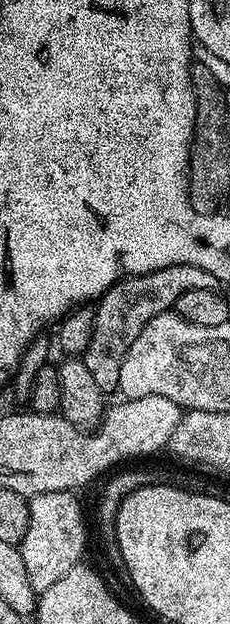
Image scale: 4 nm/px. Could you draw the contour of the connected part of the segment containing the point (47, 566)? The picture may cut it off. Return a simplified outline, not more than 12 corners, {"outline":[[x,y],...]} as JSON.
{"outline":[[73,492],[29,498],[20,546],[41,595],[83,560],[86,521]]}

